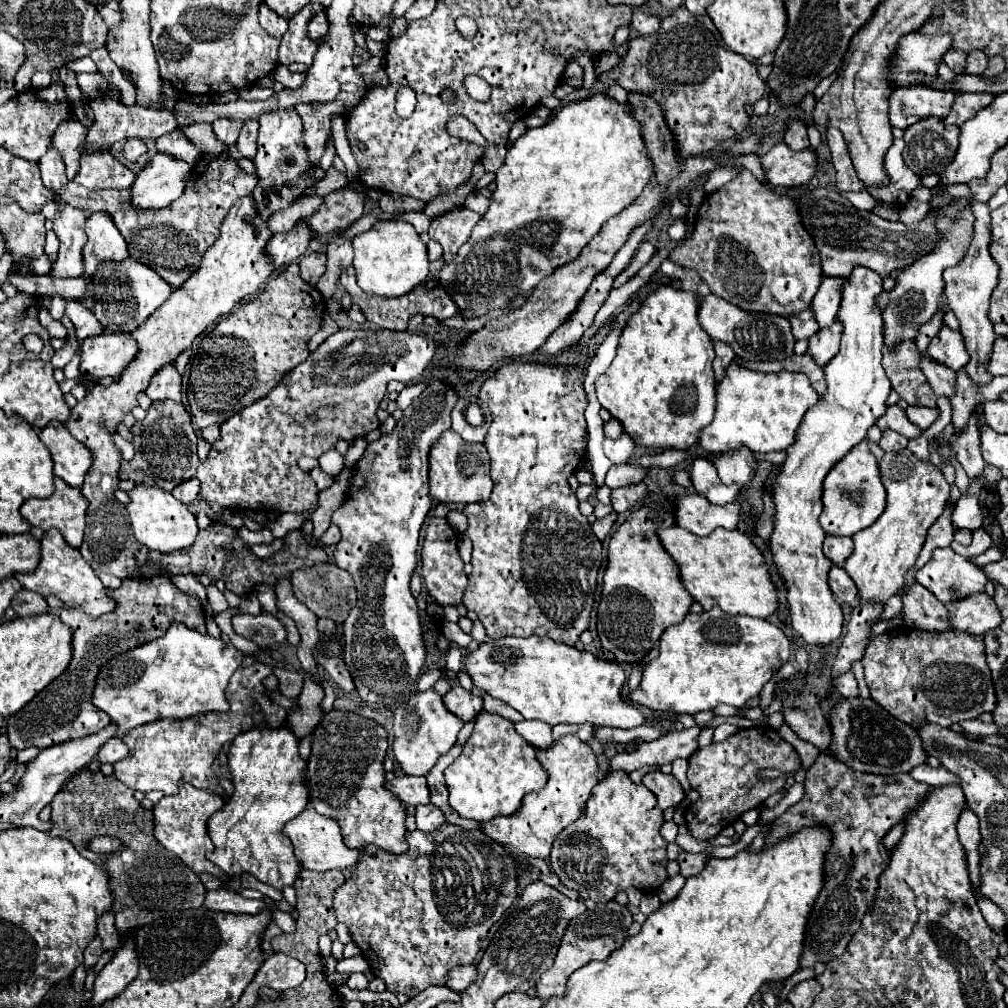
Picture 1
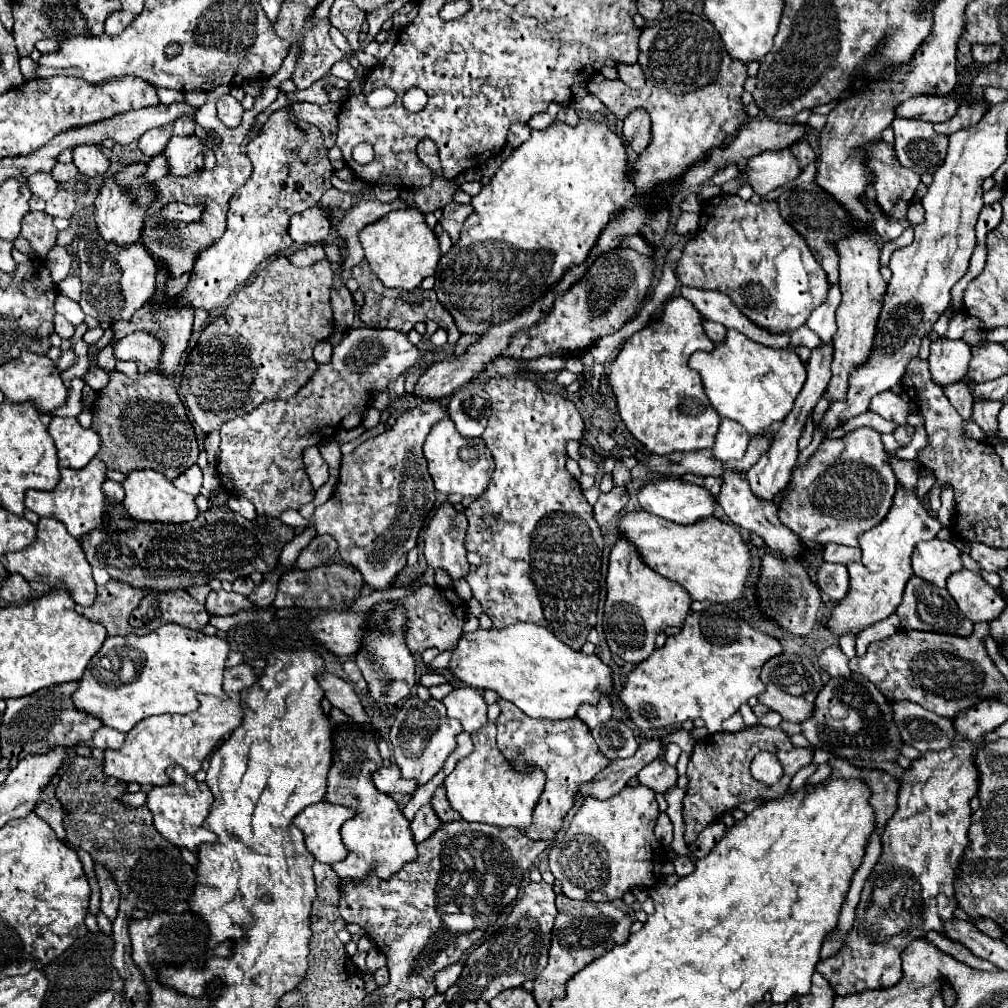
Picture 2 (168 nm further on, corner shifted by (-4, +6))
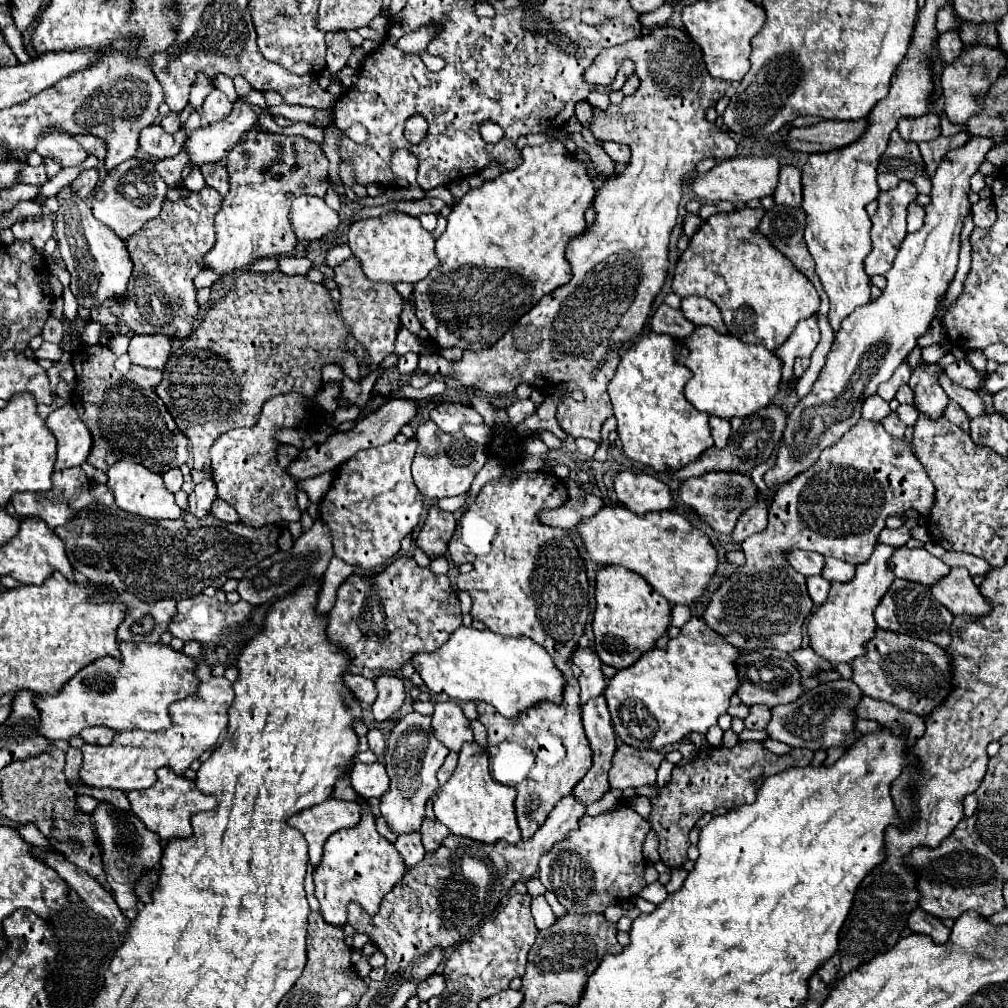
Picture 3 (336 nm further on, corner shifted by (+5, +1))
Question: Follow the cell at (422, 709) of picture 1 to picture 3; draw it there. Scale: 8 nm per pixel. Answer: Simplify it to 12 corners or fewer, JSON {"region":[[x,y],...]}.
{"region":[[430,716],[390,732],[390,790],[380,812],[400,836],[418,832],[448,756]]}

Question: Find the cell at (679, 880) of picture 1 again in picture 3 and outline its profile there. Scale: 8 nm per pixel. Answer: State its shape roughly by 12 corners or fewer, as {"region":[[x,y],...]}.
{"region":[[654,882],[638,892],[638,896],[660,902],[668,896],[664,884]]}

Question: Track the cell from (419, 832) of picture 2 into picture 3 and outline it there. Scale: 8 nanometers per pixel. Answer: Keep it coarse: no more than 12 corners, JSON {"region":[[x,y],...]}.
{"region":[[420,832],[402,834],[396,850],[410,870],[424,858]]}

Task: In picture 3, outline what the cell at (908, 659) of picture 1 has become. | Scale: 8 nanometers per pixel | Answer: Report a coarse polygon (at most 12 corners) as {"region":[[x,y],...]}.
{"region":[[876,630],[856,658],[862,694],[922,718],[952,688],[932,642]]}

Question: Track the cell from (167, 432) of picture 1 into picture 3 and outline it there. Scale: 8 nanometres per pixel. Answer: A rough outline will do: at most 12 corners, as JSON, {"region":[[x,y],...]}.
{"region":[[102,344],[72,352],[72,404],[88,462],[130,458],[158,474],[188,440],[154,394],[162,372],[114,370]]}

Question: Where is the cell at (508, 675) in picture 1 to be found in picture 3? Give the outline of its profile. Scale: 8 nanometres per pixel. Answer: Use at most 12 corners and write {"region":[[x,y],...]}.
{"region":[[460,626],[412,656],[432,694],[512,718],[566,680],[530,638]]}

